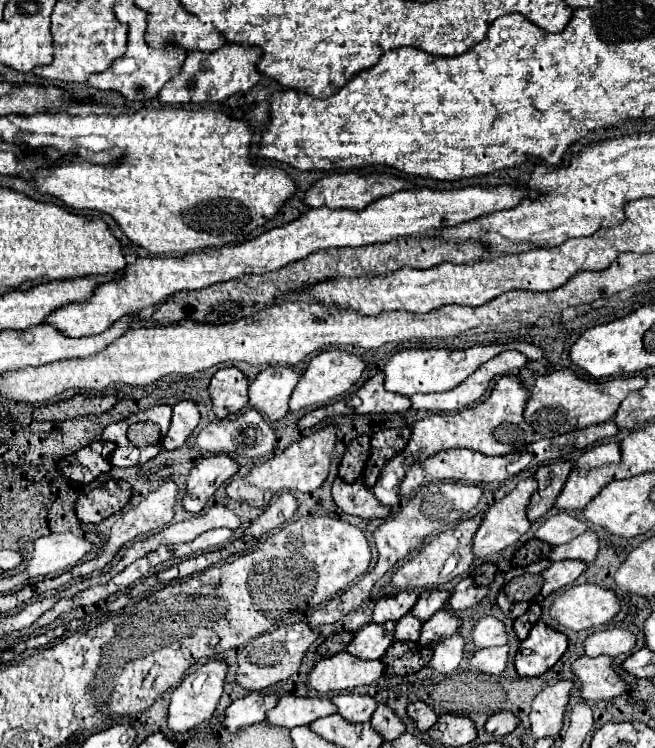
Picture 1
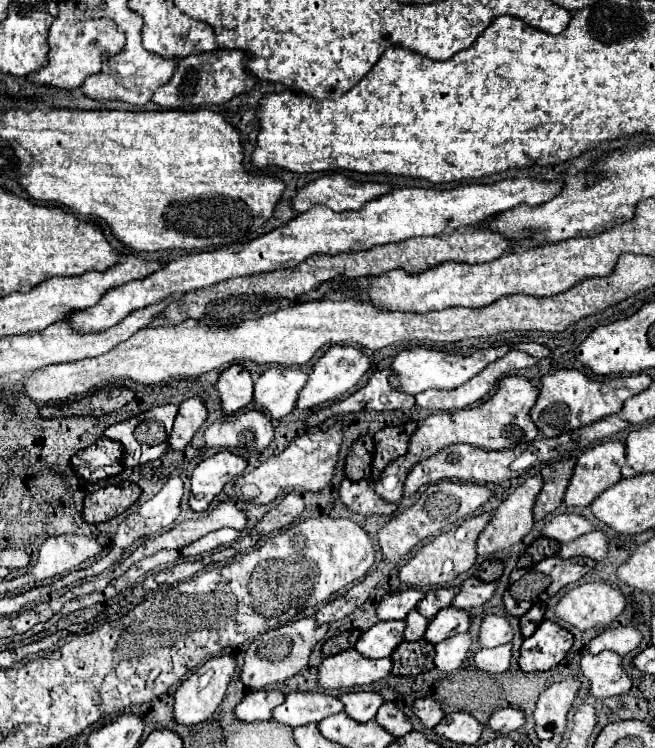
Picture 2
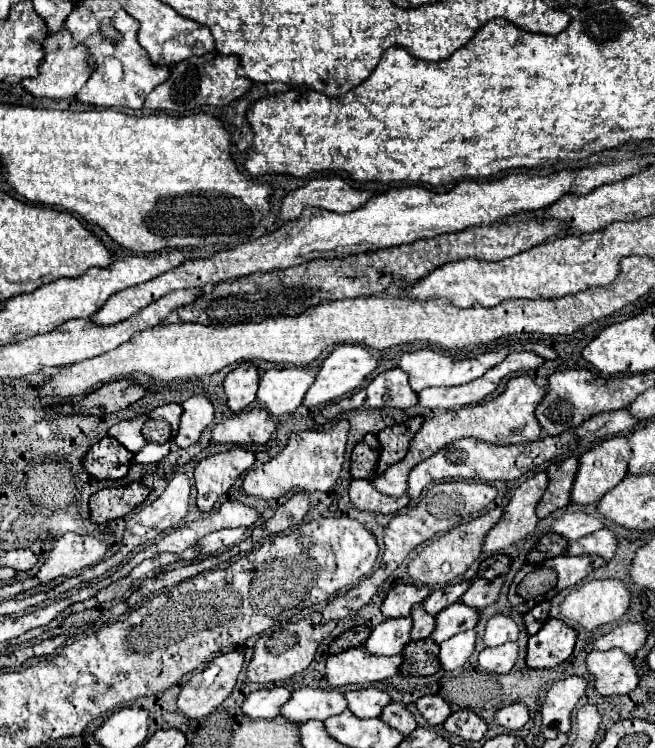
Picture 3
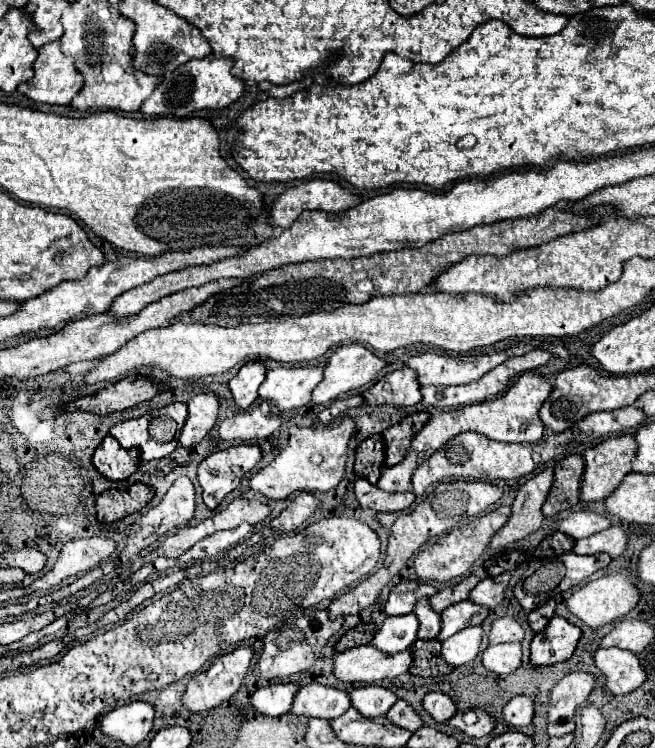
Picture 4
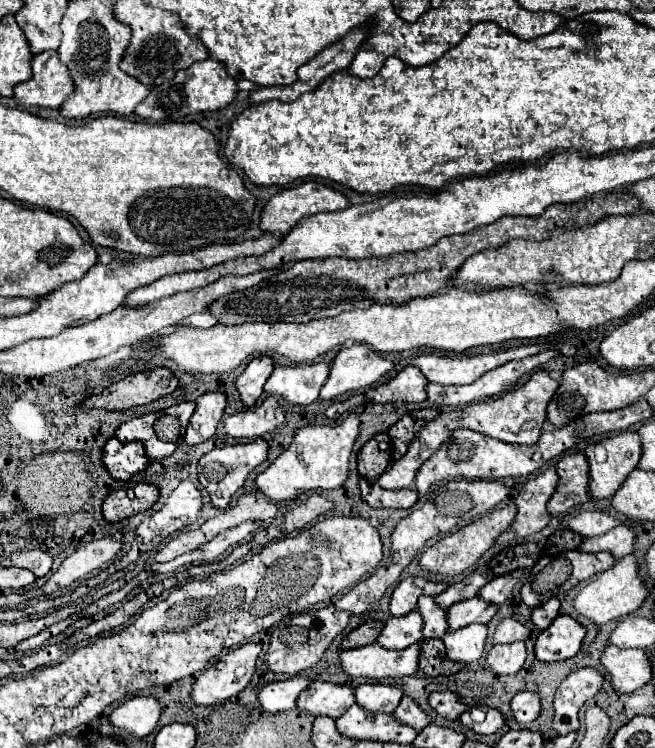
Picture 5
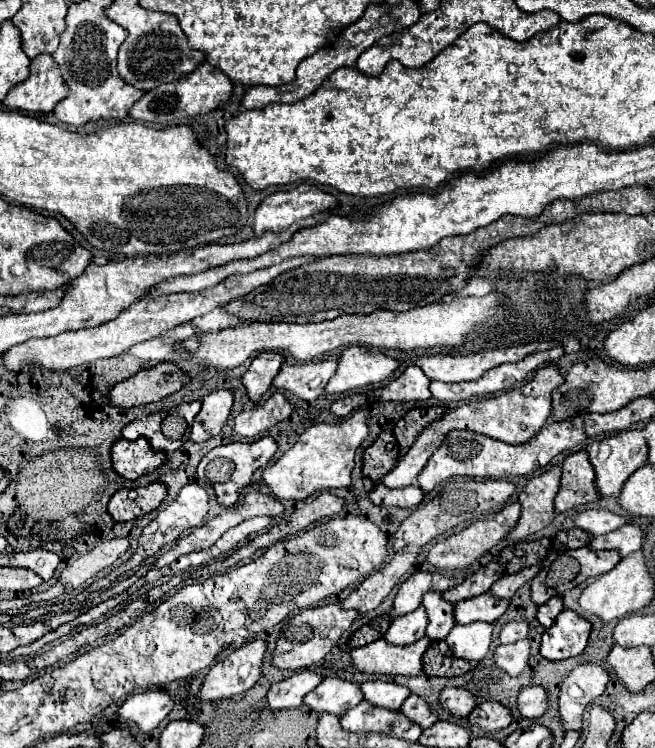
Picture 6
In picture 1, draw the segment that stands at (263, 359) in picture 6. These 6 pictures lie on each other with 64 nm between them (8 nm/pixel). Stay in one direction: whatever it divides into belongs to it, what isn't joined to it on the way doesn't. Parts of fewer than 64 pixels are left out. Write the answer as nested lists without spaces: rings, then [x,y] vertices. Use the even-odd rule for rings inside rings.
[[[222,368],[214,374],[208,392],[218,418],[226,418],[248,404],[248,378],[238,368]]]

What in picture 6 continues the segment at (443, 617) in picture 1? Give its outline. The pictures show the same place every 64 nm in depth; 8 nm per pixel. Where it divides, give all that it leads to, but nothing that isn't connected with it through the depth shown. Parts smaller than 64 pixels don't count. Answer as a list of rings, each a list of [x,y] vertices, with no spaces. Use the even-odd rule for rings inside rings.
[[[490,592],[476,596],[476,598],[468,598],[456,604],[456,622],[458,624],[470,624],[476,620],[482,622],[496,622],[510,606],[510,600],[500,600],[496,596],[492,596]]]

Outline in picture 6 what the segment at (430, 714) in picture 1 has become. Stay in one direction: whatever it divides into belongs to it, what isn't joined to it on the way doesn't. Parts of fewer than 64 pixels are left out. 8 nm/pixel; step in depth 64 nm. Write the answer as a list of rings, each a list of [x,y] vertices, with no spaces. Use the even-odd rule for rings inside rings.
[[[444,688],[440,694],[440,702],[450,714],[466,718],[476,706],[476,696],[466,688]]]

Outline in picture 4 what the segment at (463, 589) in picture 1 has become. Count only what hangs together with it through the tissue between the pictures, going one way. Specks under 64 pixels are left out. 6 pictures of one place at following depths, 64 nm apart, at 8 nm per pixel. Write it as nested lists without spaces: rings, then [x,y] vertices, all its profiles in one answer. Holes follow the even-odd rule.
[[[504,572],[496,578],[488,578],[488,580],[482,580],[470,594],[470,600],[480,604],[480,606],[486,606],[486,608],[496,608],[502,600],[504,600],[504,592],[508,588],[508,582],[510,582],[512,574]]]

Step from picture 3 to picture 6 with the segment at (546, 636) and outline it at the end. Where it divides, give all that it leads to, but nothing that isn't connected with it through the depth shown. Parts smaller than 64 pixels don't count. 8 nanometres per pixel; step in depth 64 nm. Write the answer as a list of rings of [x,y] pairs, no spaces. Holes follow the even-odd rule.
[[[562,610],[556,622],[544,632],[540,654],[548,660],[566,660],[578,656],[590,636],[592,624],[572,610]]]

